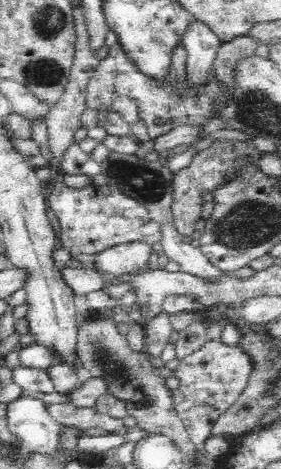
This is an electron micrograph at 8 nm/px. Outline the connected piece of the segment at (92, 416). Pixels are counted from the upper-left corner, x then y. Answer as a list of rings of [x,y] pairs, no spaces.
[[[47,403],[47,412],[60,426],[73,429],[101,428],[124,436],[129,429],[123,420],[99,414],[94,408],[77,409],[67,403]]]

